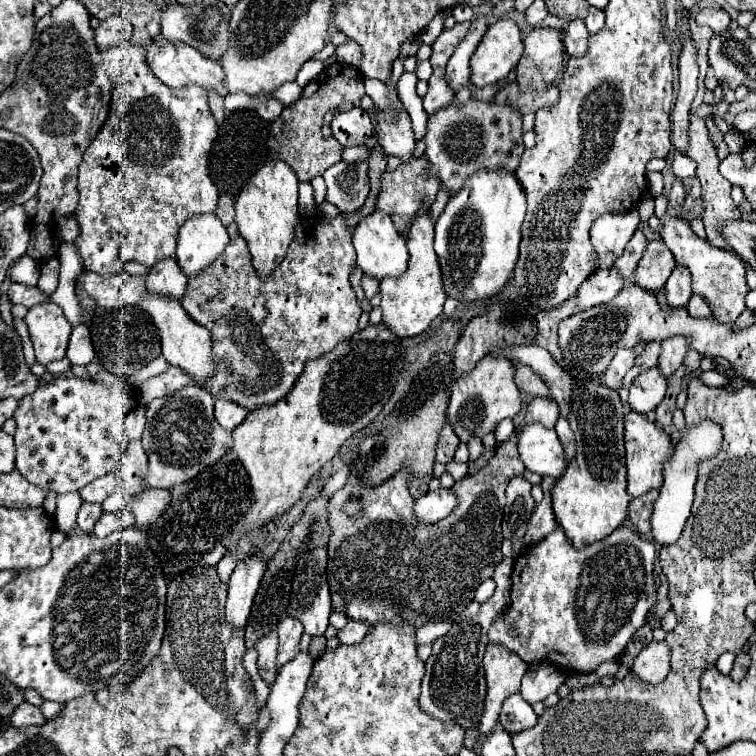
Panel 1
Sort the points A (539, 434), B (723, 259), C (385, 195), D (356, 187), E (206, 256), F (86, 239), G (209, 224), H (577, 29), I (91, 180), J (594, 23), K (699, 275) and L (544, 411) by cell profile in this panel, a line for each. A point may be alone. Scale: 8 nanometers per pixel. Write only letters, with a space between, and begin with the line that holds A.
A
B K
C
D
E G
F I
H
J
L

